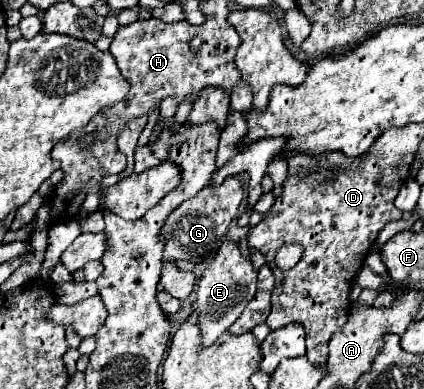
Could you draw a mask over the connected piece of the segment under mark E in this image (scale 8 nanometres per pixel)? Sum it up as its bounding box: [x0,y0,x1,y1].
[192,242,256,346]

